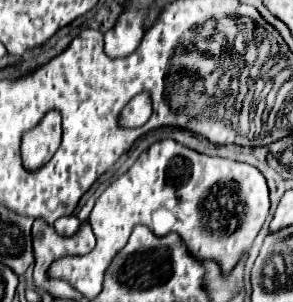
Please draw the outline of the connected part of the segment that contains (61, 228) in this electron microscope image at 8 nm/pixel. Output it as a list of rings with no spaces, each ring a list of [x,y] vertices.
[[[71,214],[71,216],[63,216],[63,218],[59,218],[57,222],[55,222],[55,230],[61,234],[61,236],[73,236],[73,234],[77,234],[77,228],[81,226],[81,222],[79,222],[79,218],[75,216],[75,214]]]

